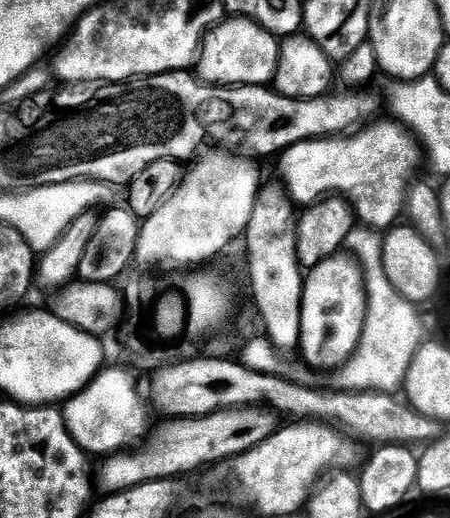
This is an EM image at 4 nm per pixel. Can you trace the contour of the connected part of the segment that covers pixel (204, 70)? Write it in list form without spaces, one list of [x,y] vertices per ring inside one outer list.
[[[225,19],[218,25],[221,25],[218,29],[210,28],[201,42],[201,51],[195,66],[196,76],[207,85],[268,86],[277,76],[277,60],[281,54],[278,38],[254,21]]]

